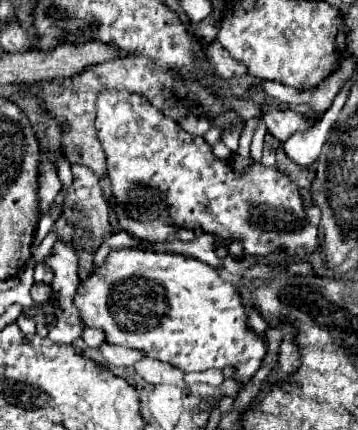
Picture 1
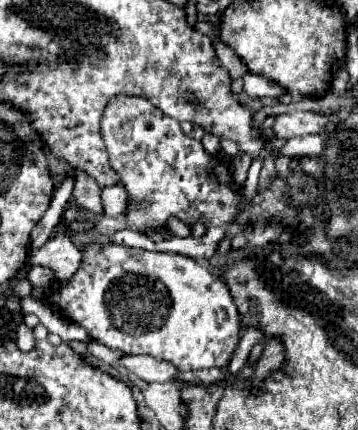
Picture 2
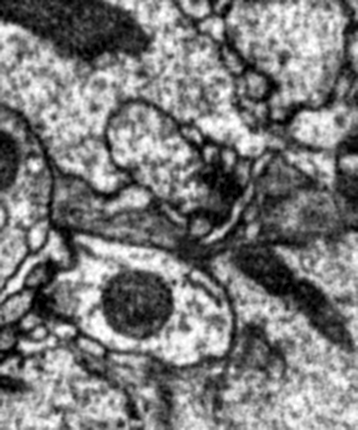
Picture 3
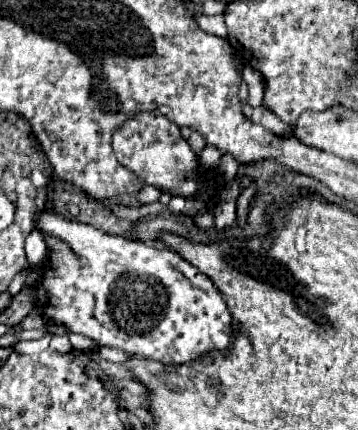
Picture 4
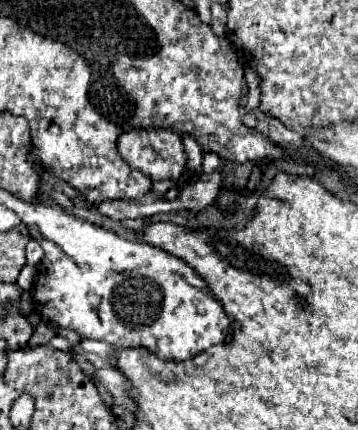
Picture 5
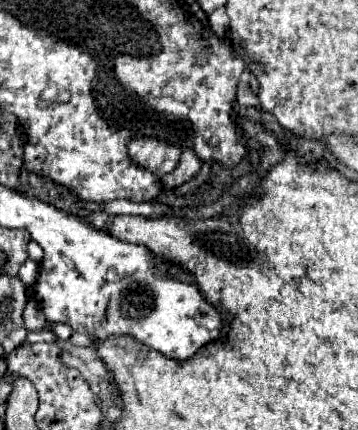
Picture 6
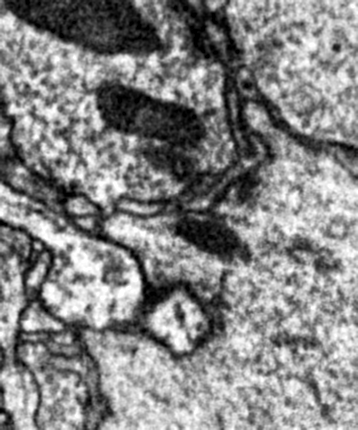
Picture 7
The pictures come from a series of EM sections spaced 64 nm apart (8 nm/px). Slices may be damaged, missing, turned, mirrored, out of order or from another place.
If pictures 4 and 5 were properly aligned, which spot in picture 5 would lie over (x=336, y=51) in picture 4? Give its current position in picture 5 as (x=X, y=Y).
(x=336, y=51)

